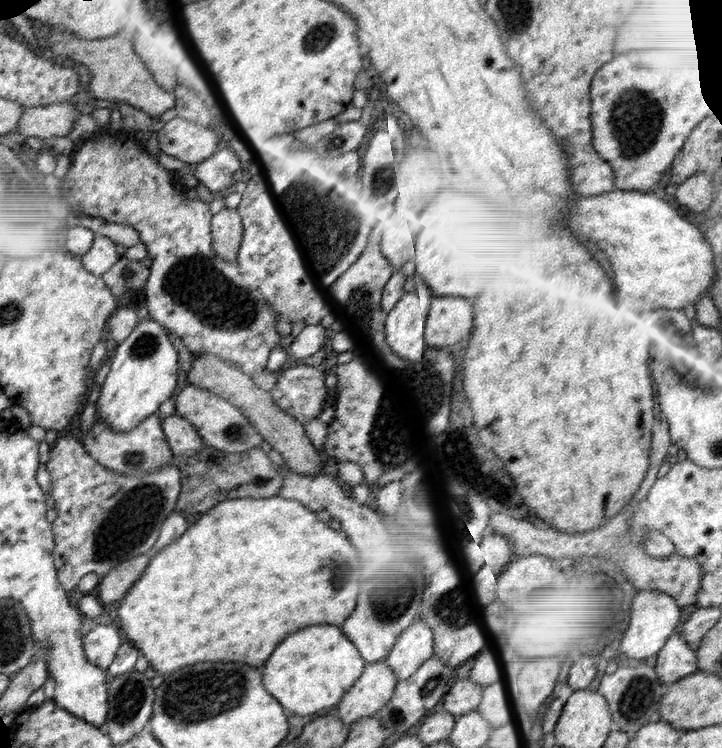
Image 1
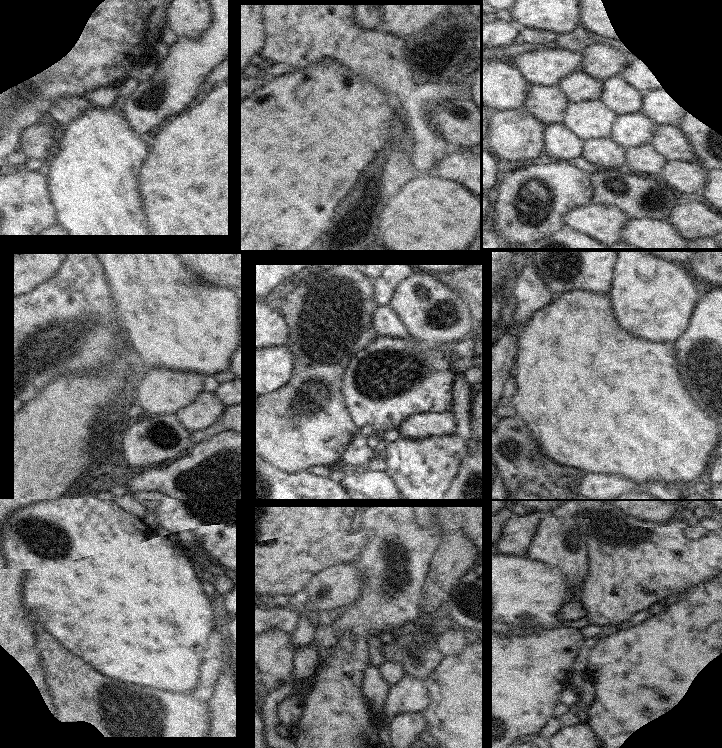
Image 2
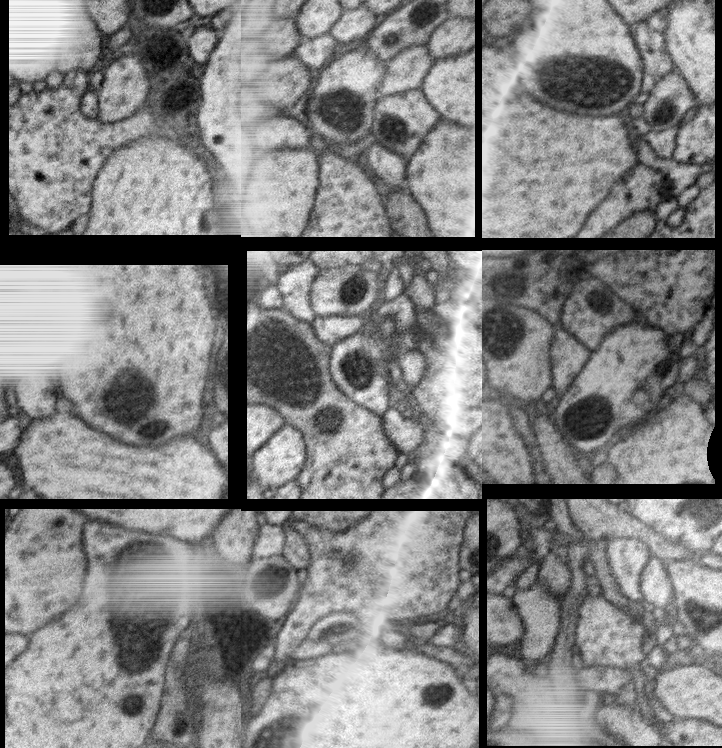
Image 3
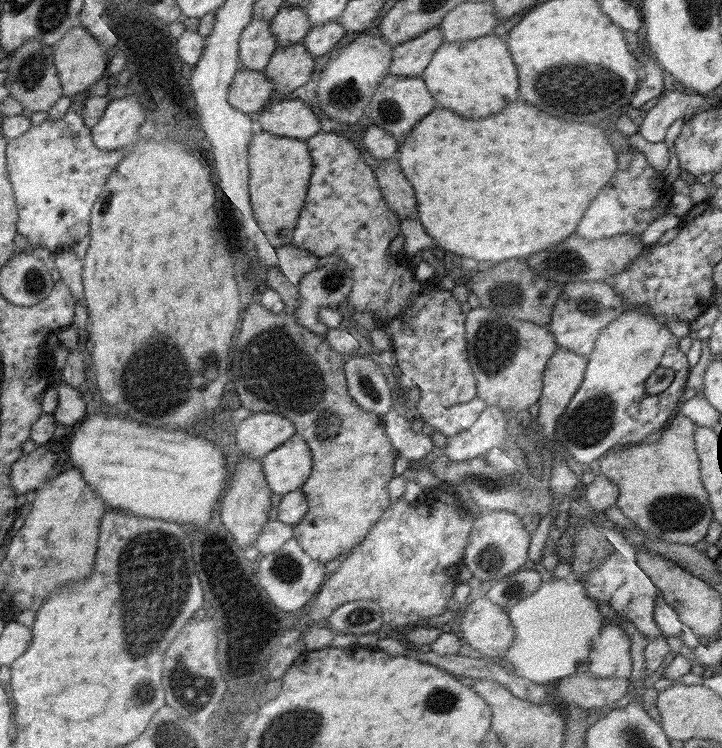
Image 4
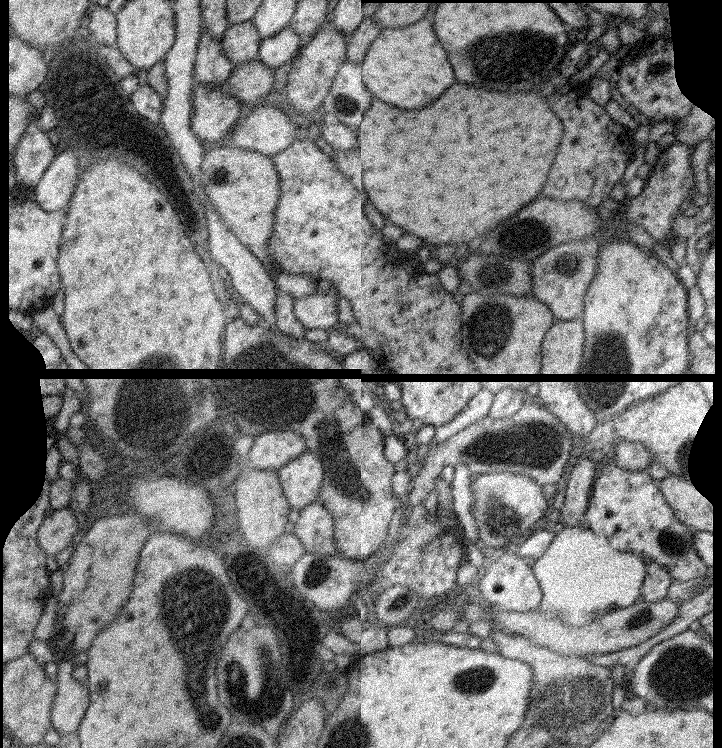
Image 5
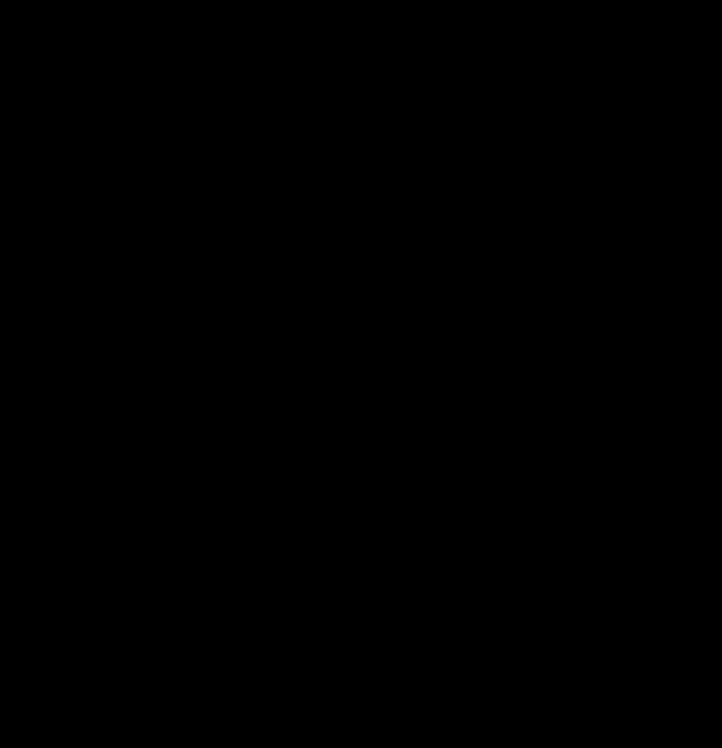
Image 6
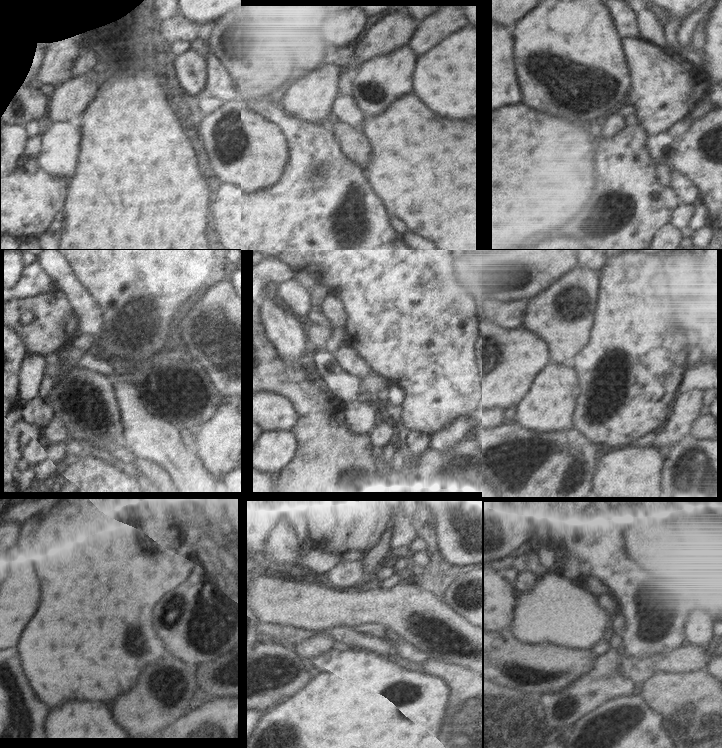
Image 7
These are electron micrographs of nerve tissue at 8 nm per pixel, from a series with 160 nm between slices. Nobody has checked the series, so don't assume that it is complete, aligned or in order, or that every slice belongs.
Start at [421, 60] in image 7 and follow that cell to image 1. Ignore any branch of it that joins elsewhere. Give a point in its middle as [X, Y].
[311, 670]

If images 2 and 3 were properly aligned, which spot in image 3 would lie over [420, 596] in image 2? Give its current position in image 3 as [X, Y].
[543, 464]

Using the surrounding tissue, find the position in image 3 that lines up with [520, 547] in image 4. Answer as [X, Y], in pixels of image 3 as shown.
[516, 527]

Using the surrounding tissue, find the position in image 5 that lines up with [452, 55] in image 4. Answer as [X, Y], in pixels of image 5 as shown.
[384, 54]

